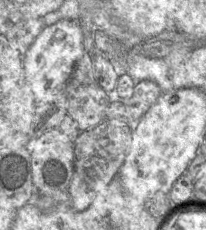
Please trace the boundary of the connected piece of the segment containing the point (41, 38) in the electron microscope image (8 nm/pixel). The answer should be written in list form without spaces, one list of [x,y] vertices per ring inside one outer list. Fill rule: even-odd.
[[[64,19],[42,30],[22,57],[25,77],[36,103],[47,100],[65,89],[83,52],[83,32],[79,21]]]

